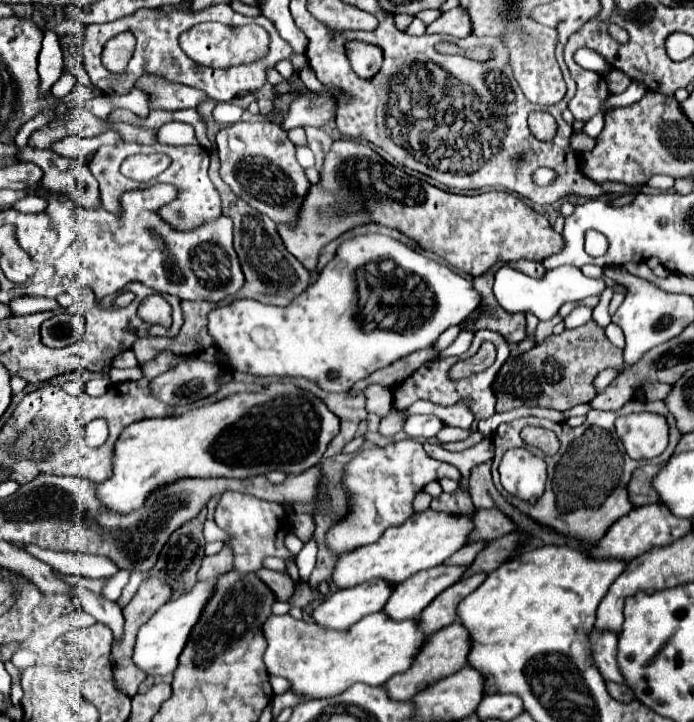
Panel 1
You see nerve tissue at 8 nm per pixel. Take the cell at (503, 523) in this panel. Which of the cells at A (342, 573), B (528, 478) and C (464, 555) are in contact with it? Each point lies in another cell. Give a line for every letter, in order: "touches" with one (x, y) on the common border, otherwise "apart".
A: touches (473, 528)
B: apart
C: touches (478, 540)

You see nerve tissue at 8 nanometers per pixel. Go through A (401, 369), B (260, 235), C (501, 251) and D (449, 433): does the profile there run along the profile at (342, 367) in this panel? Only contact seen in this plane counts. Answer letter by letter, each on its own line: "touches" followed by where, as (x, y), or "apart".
A: touches (389, 364)
B: touches (275, 305)
C: touches (450, 266)
D: apart

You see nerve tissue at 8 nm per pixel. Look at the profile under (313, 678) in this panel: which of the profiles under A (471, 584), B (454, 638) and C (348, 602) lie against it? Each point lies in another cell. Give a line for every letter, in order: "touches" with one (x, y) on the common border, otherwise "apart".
A: touches (421, 628)
B: touches (411, 664)
C: touches (350, 625)

